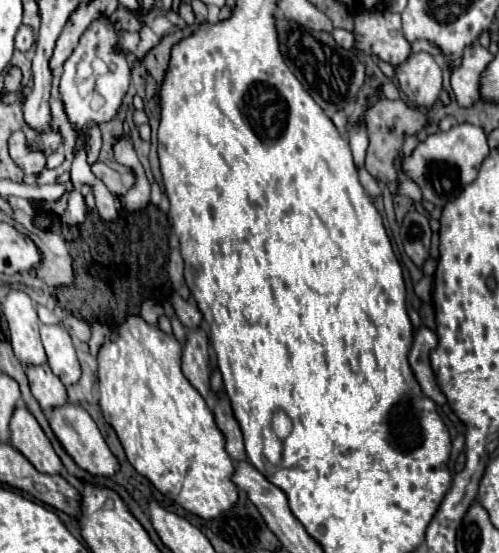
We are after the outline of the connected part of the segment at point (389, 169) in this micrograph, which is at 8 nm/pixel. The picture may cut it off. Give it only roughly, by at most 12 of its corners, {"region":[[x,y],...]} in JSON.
{"region":[[381,97],[365,109],[365,169],[397,181],[403,135],[427,111]]}

